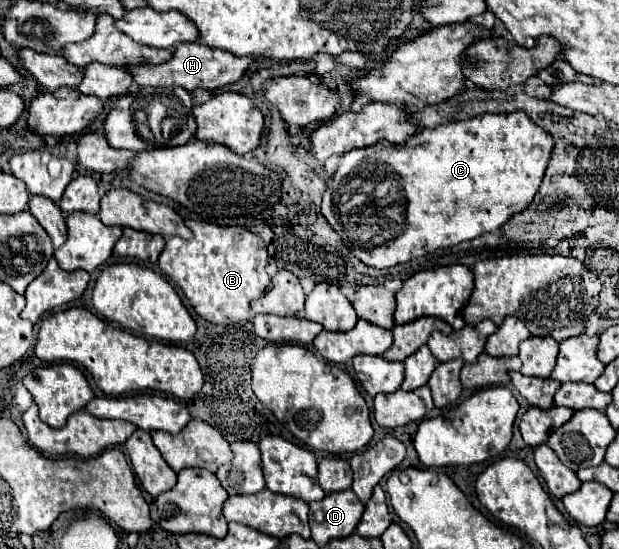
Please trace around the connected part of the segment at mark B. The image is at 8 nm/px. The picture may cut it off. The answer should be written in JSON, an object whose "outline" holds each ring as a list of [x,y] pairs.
{"outline":[[[187,221],[187,227],[193,231],[193,239],[191,239],[191,241],[183,241],[183,239],[179,239],[179,237],[171,237],[171,239],[167,241],[161,257],[159,257],[159,267],[161,267],[161,271],[163,271],[167,277],[171,277],[171,279],[183,289],[183,293],[185,293],[185,297],[189,299],[189,303],[191,303],[191,307],[195,309],[195,313],[197,313],[199,317],[203,317],[205,321],[209,321],[209,323],[213,323],[213,325],[229,325],[229,323],[239,323],[239,321],[251,321],[251,307],[249,307],[249,303],[251,303],[253,299],[263,297],[263,295],[271,289],[271,279],[269,279],[269,275],[267,275],[267,271],[265,271],[265,265],[267,265],[267,247],[265,247],[263,239],[261,239],[259,235],[243,229],[243,227],[221,227],[221,225],[215,225],[215,223],[203,223],[203,221]]]}

